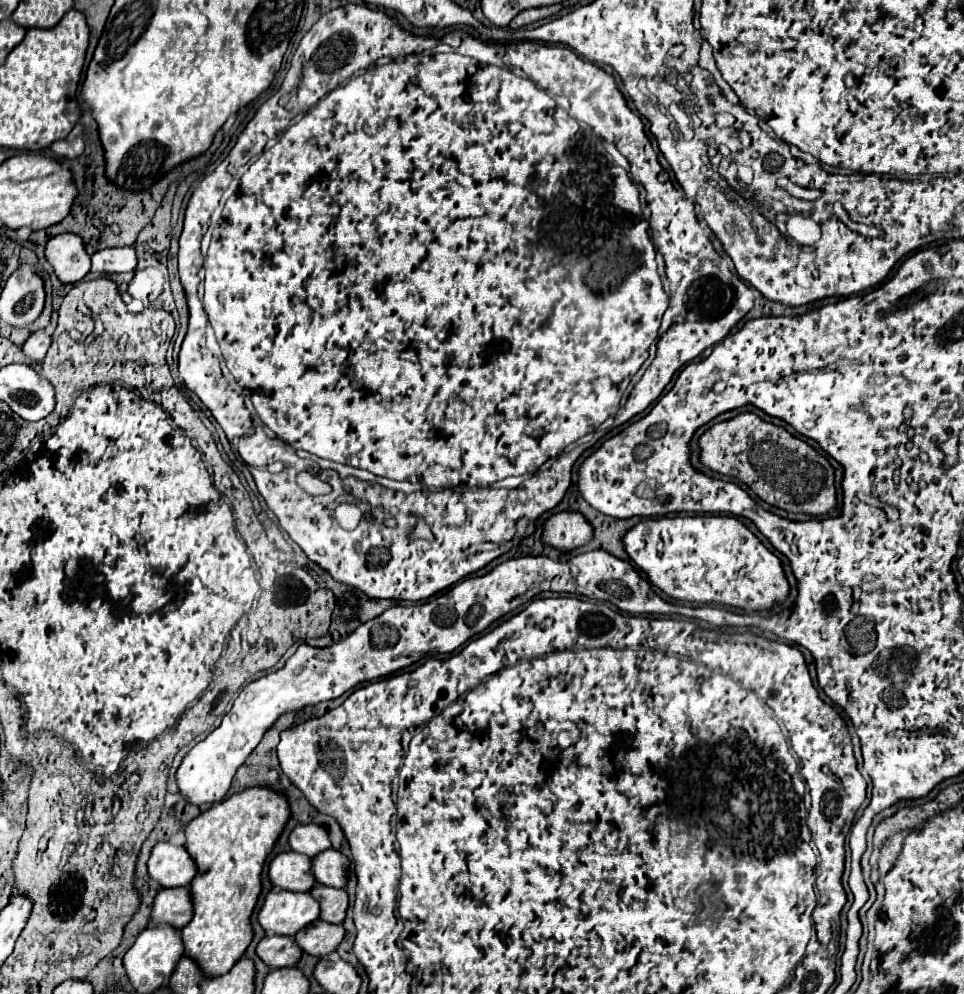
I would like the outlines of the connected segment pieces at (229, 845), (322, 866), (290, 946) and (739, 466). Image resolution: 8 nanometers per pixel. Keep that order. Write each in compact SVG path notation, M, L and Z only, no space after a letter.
M250 786L214 804L206 812L198 814L192 822L188 822L184 830L186 850L190 850L190 856L198 866L198 874L190 884L194 900L194 918L186 928L182 928L182 940L186 956L194 958L194 962L208 976L220 976L228 972L252 942L254 930L250 924L250 916L262 892L262 868L288 820L290 820L290 804L286 794L280 794L270 786Z
M330 848L318 854L316 858L312 858L312 874L324 886L344 888L348 882L348 876L346 876L348 864L350 864L348 858L340 850Z
M272 936L264 938L258 948L258 956L270 966L270 968L286 968L286 966L296 966L302 952L300 946L296 944L294 938L290 936Z
M740 414L728 422L714 424L710 430L702 434L700 448L702 448L700 458L704 466L748 484L750 490L770 506L782 508L786 512L802 512L812 516L826 514L836 508L834 468L830 466L830 462L822 454L818 454L812 446L808 446L804 440L794 438L782 426L774 426L770 422L760 420L756 414Z

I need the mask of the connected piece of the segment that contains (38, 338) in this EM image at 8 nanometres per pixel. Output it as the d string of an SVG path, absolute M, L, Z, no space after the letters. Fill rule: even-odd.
M46 328L42 330L36 330L30 334L30 338L24 342L24 354L28 354L30 358L36 358L36 360L42 360L48 352L52 344L52 338L50 334L46 332Z

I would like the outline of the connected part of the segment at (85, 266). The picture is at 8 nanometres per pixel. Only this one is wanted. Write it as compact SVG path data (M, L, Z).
M60 234L48 240L46 258L64 284L80 282L90 272L90 256L82 238L76 234Z

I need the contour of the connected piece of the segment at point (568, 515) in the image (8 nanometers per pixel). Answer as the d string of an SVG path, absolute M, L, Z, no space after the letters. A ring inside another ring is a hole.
M560 512L552 516L544 526L542 540L554 548L572 550L584 546L592 538L592 528L578 512Z

